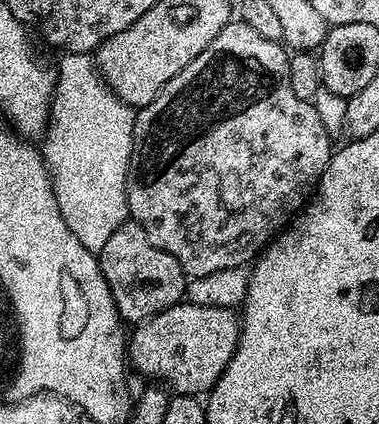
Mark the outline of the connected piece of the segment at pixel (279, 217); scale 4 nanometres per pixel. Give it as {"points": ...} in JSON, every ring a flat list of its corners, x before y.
{"points":[[230,20,225,27,151,100,151,104,140,107,133,119,133,155,129,161,129,179,125,185,129,218,138,222,147,232,147,240,155,244,163,252,175,256,190,279,207,276,211,272,219,272,223,268,235,268,252,263,261,251,277,237,282,230,290,225,291,219,310,201,311,195,317,189,323,172,331,157,329,141,331,135,326,130,319,116,316,105,307,100,299,100,295,91,289,86,289,60,291,54,278,39,259,36,255,28,251,28,240,20]]}

